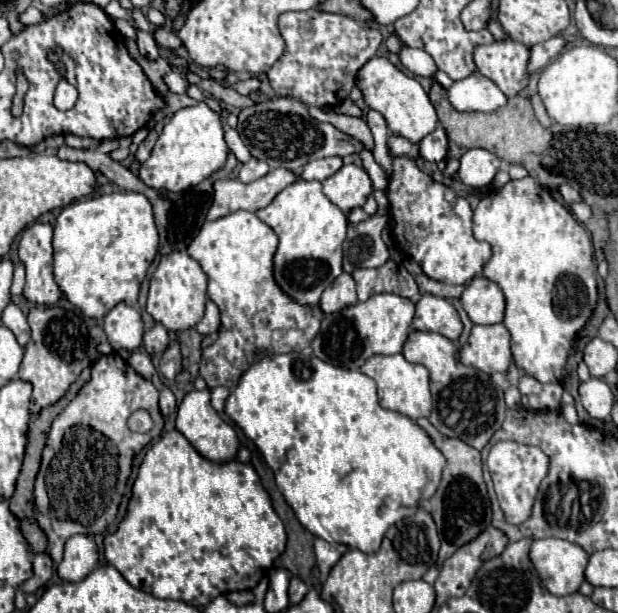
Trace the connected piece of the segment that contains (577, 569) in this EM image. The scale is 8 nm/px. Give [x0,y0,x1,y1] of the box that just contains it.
[530,538,590,596]

